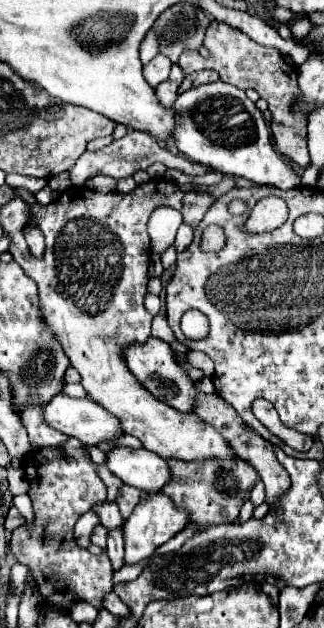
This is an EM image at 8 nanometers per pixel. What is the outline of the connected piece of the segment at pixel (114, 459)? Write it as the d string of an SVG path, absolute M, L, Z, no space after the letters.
M111 448L107 468L125 484L143 492L159 492L171 480L171 468L165 458L141 448Z

